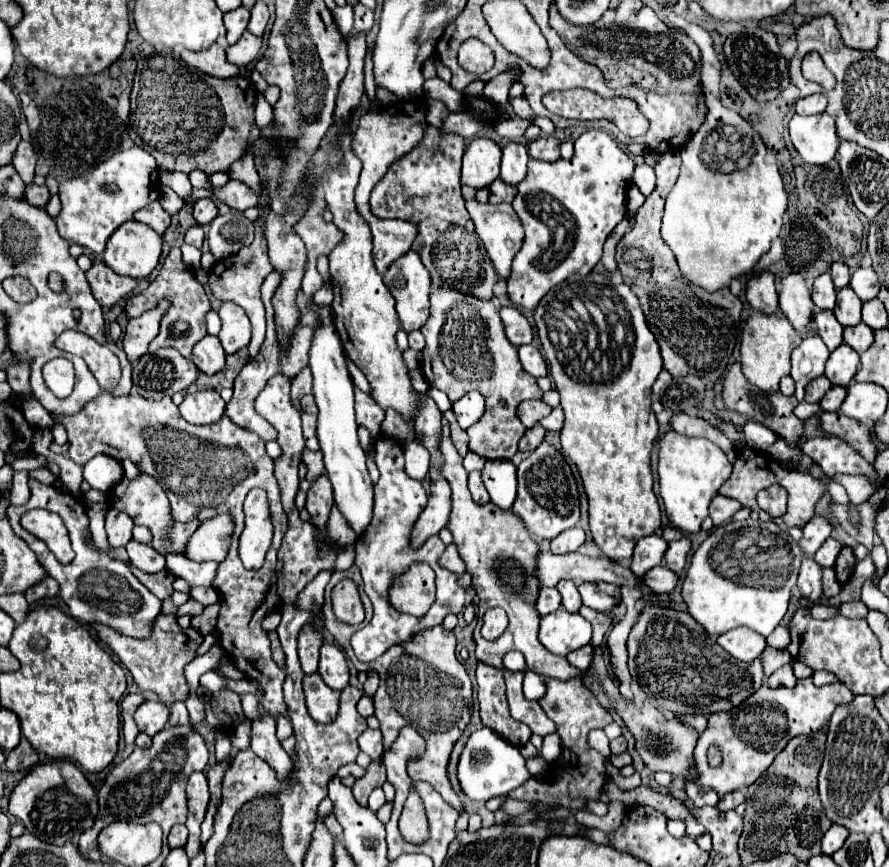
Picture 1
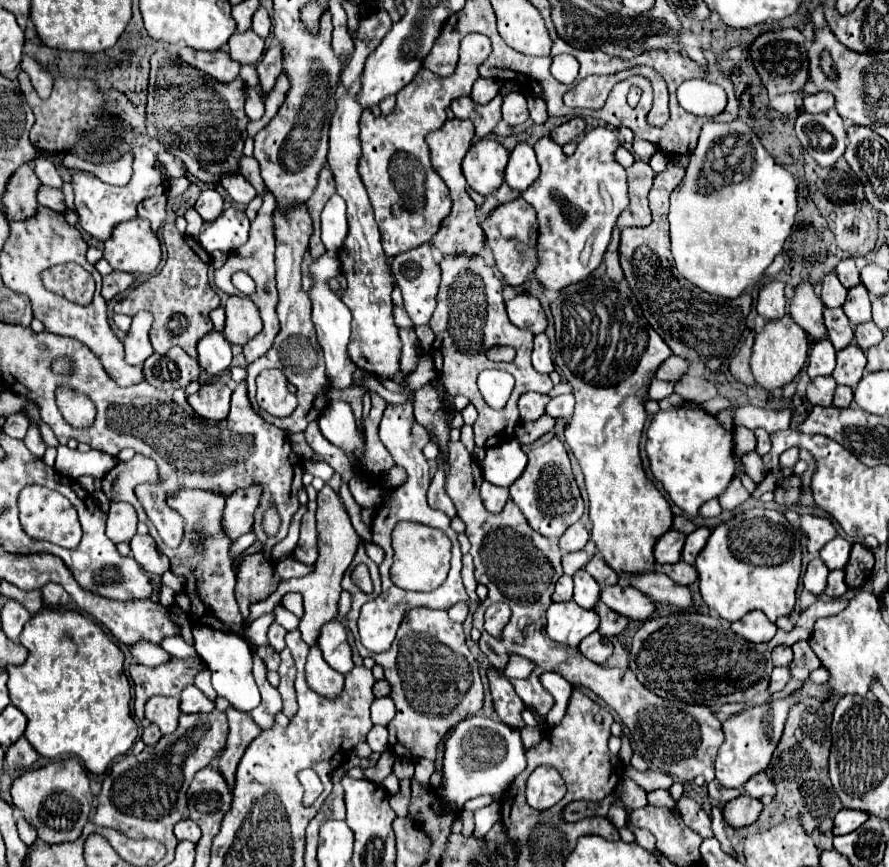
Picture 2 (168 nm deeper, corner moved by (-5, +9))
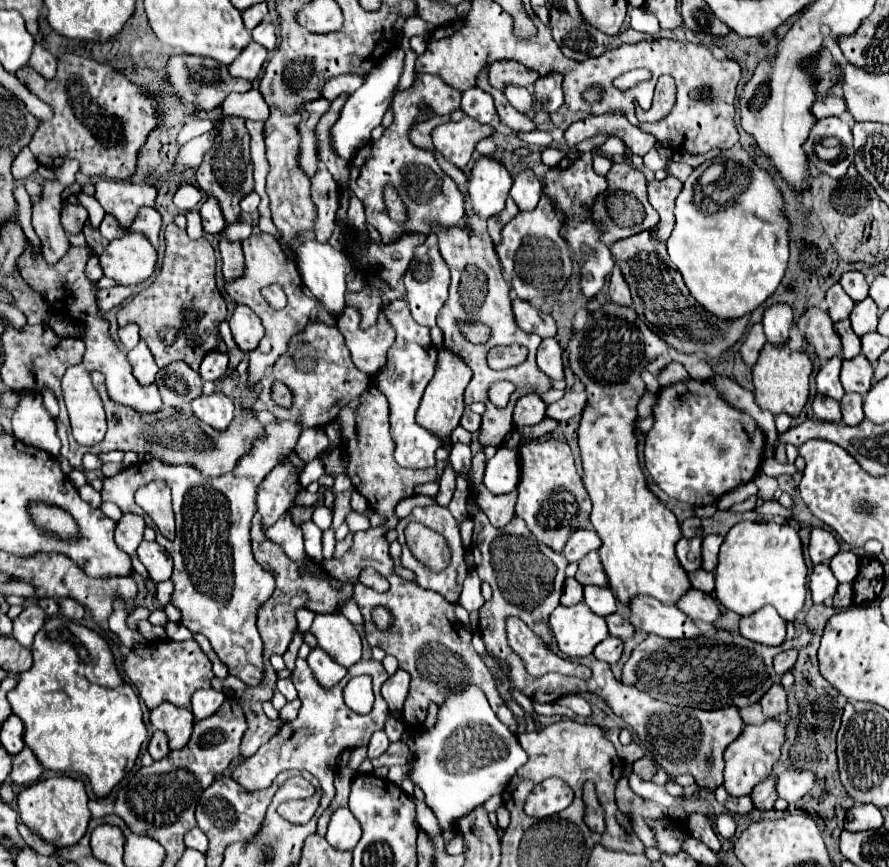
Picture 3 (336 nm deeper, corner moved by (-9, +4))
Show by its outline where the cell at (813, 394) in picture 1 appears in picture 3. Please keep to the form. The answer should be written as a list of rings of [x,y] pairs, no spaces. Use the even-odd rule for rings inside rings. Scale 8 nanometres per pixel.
[[[817,393],[813,399],[813,411],[815,411],[815,417],[823,419],[823,421],[839,421],[841,419],[839,401],[835,401],[833,397],[821,395],[821,393]]]

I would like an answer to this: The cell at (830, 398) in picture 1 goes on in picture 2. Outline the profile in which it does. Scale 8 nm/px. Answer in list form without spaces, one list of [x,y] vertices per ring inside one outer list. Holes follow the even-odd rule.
[[[837,386],[835,398],[833,398],[833,406],[837,408],[849,408],[853,402],[853,390],[849,386]]]

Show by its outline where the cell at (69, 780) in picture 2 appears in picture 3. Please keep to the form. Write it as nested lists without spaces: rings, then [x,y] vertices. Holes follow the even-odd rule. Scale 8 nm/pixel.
[[[49,777],[45,781],[37,781],[29,787],[25,787],[19,797],[19,815],[21,821],[37,833],[41,839],[51,843],[53,847],[71,847],[75,845],[87,831],[87,823],[91,819],[89,807],[87,807],[87,791],[81,779],[73,777]]]

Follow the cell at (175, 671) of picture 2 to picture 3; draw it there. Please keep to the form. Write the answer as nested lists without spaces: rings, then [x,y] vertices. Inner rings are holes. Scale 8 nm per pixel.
[[[195,639],[189,641],[153,641],[145,649],[135,649],[125,657],[125,673],[137,687],[143,703],[147,709],[155,709],[163,701],[171,701],[173,705],[185,707],[191,699],[191,695],[197,689],[207,689],[211,687],[213,671],[211,671],[211,661],[207,655],[201,651]]]

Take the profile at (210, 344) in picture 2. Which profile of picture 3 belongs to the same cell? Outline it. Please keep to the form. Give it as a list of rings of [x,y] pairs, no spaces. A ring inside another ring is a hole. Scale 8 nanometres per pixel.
[[[209,351],[203,361],[201,361],[201,367],[199,367],[199,375],[205,379],[205,381],[217,381],[223,377],[223,373],[227,371],[227,363],[229,363],[229,355],[223,353],[223,351]]]

